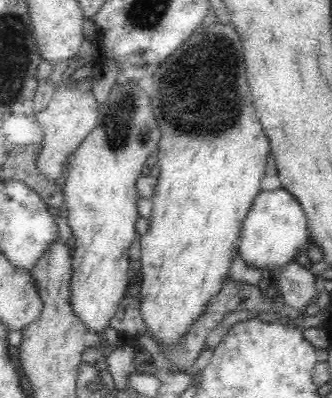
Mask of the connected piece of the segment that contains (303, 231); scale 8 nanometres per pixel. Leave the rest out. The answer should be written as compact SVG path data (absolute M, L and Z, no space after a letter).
M284 188L261 189L245 217L240 239L241 243L236 251L247 266L261 270L266 268L269 271L283 268L291 261L295 261L299 250L309 242L307 217L303 212L303 207Z

